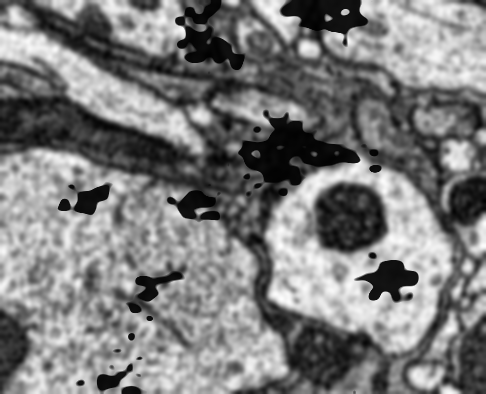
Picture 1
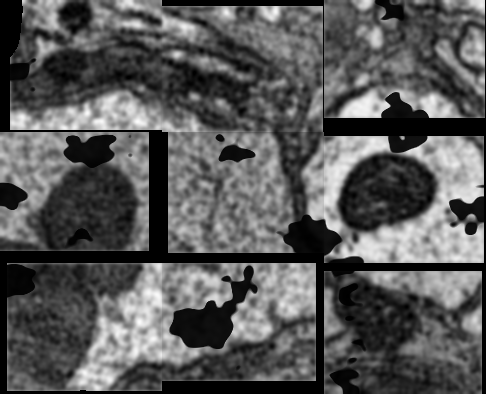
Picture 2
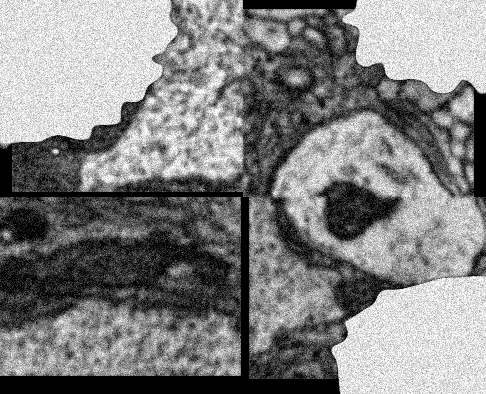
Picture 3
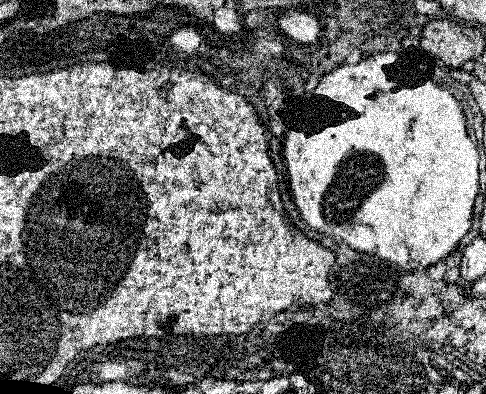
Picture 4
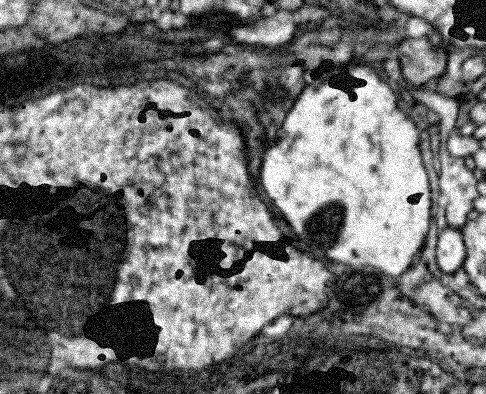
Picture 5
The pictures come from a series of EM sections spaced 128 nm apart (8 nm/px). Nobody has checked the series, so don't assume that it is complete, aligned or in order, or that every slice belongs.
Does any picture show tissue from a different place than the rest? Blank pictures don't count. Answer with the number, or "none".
none

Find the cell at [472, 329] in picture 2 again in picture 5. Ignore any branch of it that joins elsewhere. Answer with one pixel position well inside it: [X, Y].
[450, 251]

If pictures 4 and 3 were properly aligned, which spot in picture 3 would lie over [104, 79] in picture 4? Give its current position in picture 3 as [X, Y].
[99, 307]

